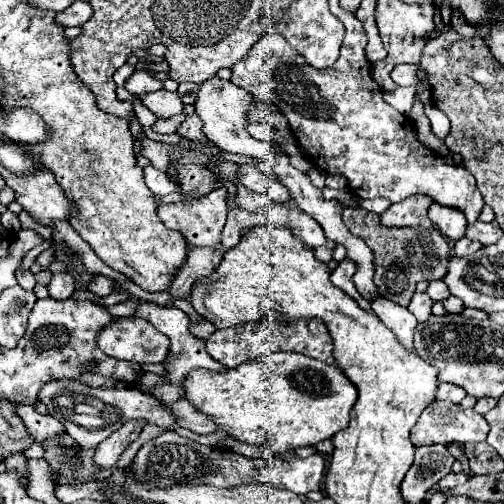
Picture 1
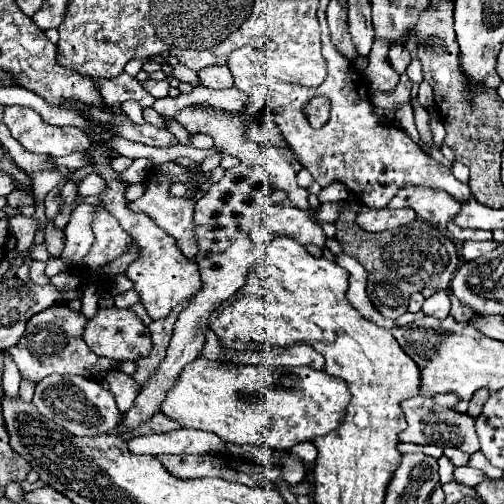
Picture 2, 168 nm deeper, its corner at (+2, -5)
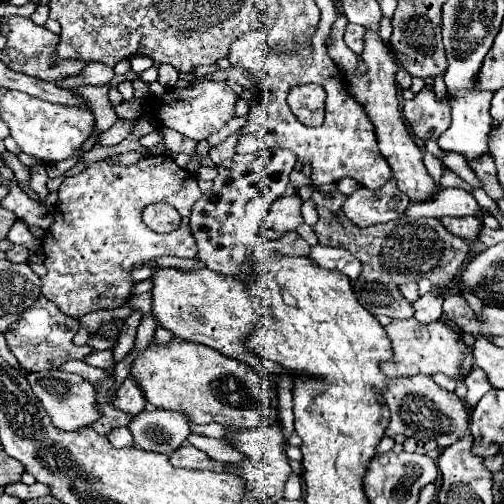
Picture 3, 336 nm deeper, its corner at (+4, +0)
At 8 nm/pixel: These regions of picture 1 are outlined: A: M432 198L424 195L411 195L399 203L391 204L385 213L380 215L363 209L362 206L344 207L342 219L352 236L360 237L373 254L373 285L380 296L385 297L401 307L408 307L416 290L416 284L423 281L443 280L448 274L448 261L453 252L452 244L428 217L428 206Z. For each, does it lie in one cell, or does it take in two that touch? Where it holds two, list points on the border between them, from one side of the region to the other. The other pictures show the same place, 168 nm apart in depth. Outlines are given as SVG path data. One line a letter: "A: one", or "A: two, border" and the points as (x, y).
A: two, border (380, 215), (379, 221), (386, 226), (432, 226)

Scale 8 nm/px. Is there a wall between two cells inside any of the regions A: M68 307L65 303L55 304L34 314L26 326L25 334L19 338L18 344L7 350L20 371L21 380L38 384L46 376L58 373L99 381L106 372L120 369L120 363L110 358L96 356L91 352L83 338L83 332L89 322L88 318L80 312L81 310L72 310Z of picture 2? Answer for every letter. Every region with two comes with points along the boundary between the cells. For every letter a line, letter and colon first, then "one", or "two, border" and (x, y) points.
A: one

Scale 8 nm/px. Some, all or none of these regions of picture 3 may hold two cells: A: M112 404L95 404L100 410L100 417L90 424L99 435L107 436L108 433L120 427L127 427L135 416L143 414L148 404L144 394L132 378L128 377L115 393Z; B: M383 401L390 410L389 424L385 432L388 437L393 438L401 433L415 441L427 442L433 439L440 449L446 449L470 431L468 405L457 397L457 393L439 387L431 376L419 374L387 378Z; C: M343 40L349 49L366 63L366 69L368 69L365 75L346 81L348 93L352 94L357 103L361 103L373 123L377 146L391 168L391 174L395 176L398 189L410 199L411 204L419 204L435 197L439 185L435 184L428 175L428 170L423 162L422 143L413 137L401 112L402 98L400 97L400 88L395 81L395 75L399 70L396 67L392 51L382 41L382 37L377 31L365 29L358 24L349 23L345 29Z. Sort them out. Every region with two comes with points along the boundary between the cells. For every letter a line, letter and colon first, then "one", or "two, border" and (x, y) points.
A: two, border (111, 405), (123, 411), (134, 416)
B: one
C: two, border (365, 29), (362, 33), (363, 48), (359, 56)

